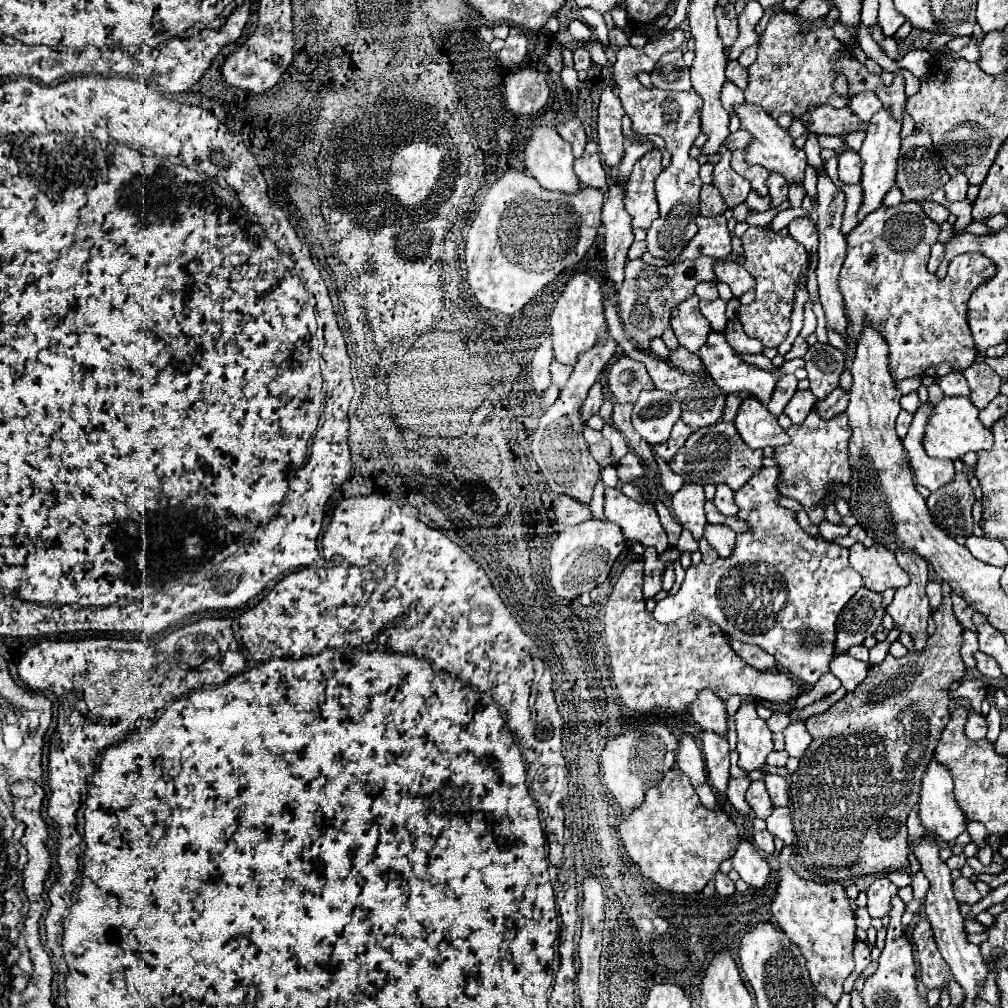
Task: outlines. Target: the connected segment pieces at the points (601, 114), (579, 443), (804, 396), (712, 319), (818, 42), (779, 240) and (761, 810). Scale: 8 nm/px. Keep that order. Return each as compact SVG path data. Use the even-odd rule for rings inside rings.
M606 86L598 106L598 146L602 160L608 166L618 166L624 156L624 134L622 134L624 108L614 88Z
M608 336L606 340L600 340L590 352L584 352L578 356L574 372L572 372L570 380L566 382L566 386L560 390L558 400L546 412L542 412L542 418L539 420L538 428L534 432L534 442L532 442L534 460L540 466L540 470L546 474L548 488L558 494L570 494L572 498L586 502L586 504L592 498L594 484L600 476L600 466L590 456L588 444L582 436L582 430L586 424L580 416L580 406L584 404L590 386L598 380L598 376L608 366L614 352L616 352L616 342ZM552 424L558 424L560 428L556 428Z
M798 390L798 392L792 396L792 400L786 404L784 414L788 414L794 424L802 424L814 404L816 404L816 398L814 398L814 394L812 394L810 390L804 390L804 392Z
M714 300L714 302L702 302L700 304L700 312L702 316L710 322L710 326L716 330L716 332L722 332L726 328L726 314L724 314L724 308L726 308L726 302L724 300Z
M776 12L766 30L760 34L758 42L758 58L748 68L748 86L744 90L748 104L762 106L770 116L780 118L788 114L792 118L800 118L812 106L830 104L834 108L842 108L848 104L846 98L838 96L832 88L836 64L832 54L840 50L840 40L834 38L830 26L826 26L824 18L802 20L796 12ZM808 26L808 32L802 28Z
M750 226L742 236L742 248L746 254L744 266L756 278L756 300L740 308L738 320L750 338L758 338L766 348L778 348L790 330L790 314L794 306L794 288L798 276L808 270L808 254L800 242L796 242L784 228L780 232L766 226Z
M756 780L750 784L750 788L746 792L746 800L758 818L768 818L774 808L770 802L770 796L766 792L766 784L762 784L762 780Z

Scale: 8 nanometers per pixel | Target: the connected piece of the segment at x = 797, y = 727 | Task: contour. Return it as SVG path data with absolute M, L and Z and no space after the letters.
M804 720L790 722L784 730L784 736L786 736L786 752L792 758L802 758L806 748L810 746L810 740L812 740L810 732L804 726Z

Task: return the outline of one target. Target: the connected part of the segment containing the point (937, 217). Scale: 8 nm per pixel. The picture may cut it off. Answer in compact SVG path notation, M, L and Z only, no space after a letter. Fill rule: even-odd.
M922 202L922 208L926 210L926 214L928 214L936 224L944 224L944 222L948 220L948 216L950 216L948 208L942 206L942 204L938 204L938 202Z

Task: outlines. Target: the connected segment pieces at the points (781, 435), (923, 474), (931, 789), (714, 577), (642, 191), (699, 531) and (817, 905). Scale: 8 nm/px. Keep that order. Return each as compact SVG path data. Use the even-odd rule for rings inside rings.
M746 398L740 404L734 424L750 448L776 448L790 442L790 436L780 428L778 418L774 418L774 414L770 414L768 408L756 398Z
M924 402L914 412L914 420L902 442L904 442L904 450L908 452L910 468L916 476L916 482L926 486L928 490L938 490L942 484L948 484L948 480L954 478L954 466L952 466L952 460L934 460L926 456L922 448L922 436L932 412L934 412L934 404Z
M932 760L928 764L928 770L922 778L922 790L920 790L920 810L918 810L918 818L926 830L926 836L938 840L938 842L954 842L964 830L966 830L966 816L964 812L958 808L956 800L954 800L954 792L952 792L954 784L950 778L950 772L936 760Z
M778 466L762 468L754 474L738 492L736 518L746 522L748 530L736 534L736 546L728 558L718 558L714 564L698 564L686 568L686 578L674 596L666 596L656 602L654 618L662 624L674 622L682 616L698 612L716 622L722 632L734 640L756 644L772 654L780 668L792 672L804 686L814 686L822 674L830 670L836 644L836 620L844 604L862 586L862 576L848 564L848 548L824 540L822 536L810 536L796 522L796 514L778 504L782 494L776 490Z
M654 148L634 164L634 170L628 178L626 210L632 216L634 228L650 228L650 224L658 218L654 180L662 172L660 160L662 160L662 152Z
M684 484L674 496L672 496L672 512L676 520L692 532L696 540L702 538L706 516L704 516L704 488L700 484Z
M784 846L780 854L780 862L782 862L778 870L780 882L778 882L770 908L778 926L788 934L788 938L794 944L800 946L800 952L806 958L806 968L810 972L810 980L814 988L820 994L824 994L832 1004L838 1004L844 992L842 984L854 970L854 958L852 958L852 948L856 942L854 912L840 884L836 882L818 884L810 880L798 880L798 874L786 862L790 860L792 853L792 846ZM824 928L826 928L826 934L824 934Z

